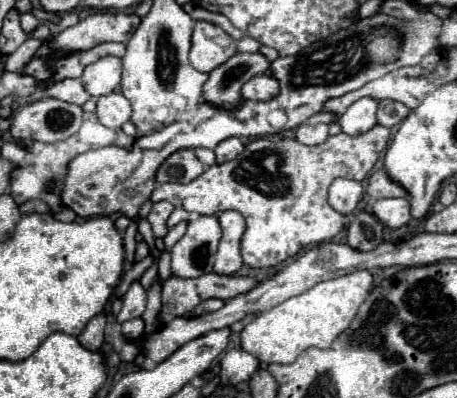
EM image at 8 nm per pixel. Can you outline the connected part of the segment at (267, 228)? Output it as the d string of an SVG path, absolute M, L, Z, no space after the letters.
M376 125L364 135L350 137L346 133L340 133L336 137L330 137L322 145L302 145L296 139L254 139L246 145L242 155L238 159L212 165L208 167L198 179L190 183L160 183L152 193L152 203L158 201L170 201L174 207L182 207L186 211L196 211L200 215L214 215L218 211L236 209L246 219L246 231L242 236L241 255L244 263L254 269L268 269L284 263L288 257L294 257L298 251L312 243L328 241L332 239L346 223L346 217L336 213L328 205L328 187L336 177L364 181L372 167L376 165L380 151L388 145L390 129Z

